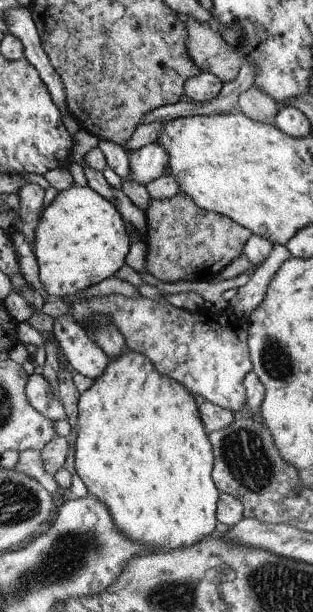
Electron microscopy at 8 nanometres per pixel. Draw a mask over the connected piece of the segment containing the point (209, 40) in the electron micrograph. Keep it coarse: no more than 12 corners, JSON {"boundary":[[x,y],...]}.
{"boundary":[[202,20],[185,22],[187,55],[221,83],[241,69],[238,51]]}

